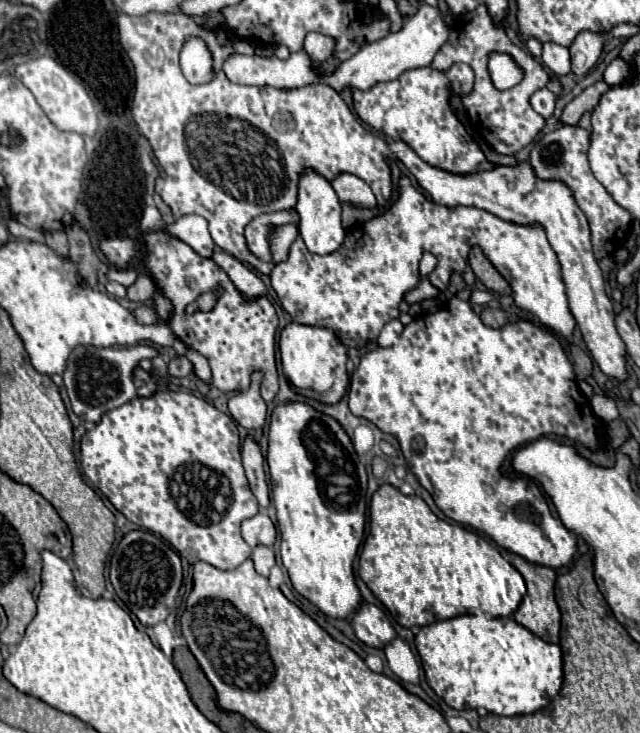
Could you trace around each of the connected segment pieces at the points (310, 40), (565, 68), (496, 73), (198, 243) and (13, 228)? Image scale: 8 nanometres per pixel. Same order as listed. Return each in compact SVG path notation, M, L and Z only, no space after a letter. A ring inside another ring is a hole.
M309 32L303 48L313 58L315 64L323 64L329 56L333 56L335 40L331 40L331 36L323 36L319 32Z
M545 42L543 44L543 62L559 76L565 76L571 72L571 62L569 62L569 50L555 44L555 42Z
M491 54L489 56L489 74L491 74L491 80L493 84L499 88L499 90L507 90L511 86L515 86L523 76L523 72L519 70L519 66L513 62L511 56L507 54Z
M197 214L181 216L175 224L171 224L167 228L167 232L171 236L183 240L185 244L189 244L203 258L209 258L213 254L215 242L213 242L213 238L209 234L207 220L203 216L197 216Z
M11 218L11 220L9 220L7 228L9 228L9 234L11 234L11 236L15 236L15 238L25 238L25 240L33 240L33 242L43 242L43 240L45 240L41 232L31 230L31 228L27 228L27 226L19 224L15 218Z

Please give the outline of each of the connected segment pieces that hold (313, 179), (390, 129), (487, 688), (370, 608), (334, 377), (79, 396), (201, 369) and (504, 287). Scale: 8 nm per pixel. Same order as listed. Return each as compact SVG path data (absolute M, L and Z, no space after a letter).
M305 170L305 174L301 176L299 202L297 202L295 210L299 214L301 238L303 238L307 250L311 254L321 254L321 256L323 254L331 254L331 252L335 252L343 244L347 232L341 226L341 202L335 196L333 186L325 178L317 176L313 170Z
M453 64L447 72L439 72L431 66L413 68L403 72L397 80L377 84L369 90L353 90L353 102L357 116L363 122L393 140L403 140L427 164L453 174L473 174L477 166L485 160L485 156L453 114L449 106L449 86L453 86L459 96L471 92L471 66Z
M463 614L423 626L415 646L433 692L455 710L485 708L499 716L533 714L561 690L563 660L557 644L543 642L509 618Z
M367 602L361 604L357 614L351 618L351 624L357 638L371 648L387 648L387 644L397 636L385 612Z
M291 322L281 332L279 352L283 374L289 380L289 384L293 384L299 390L311 390L311 394L315 394L315 400L323 404L337 404L345 396L349 384L345 368L347 350L331 330Z
M139 344L131 348L95 348L95 346L75 348L63 372L63 382L73 412L87 422L99 422L107 410L119 408L129 400L133 400L137 396L137 388L133 386L133 376L131 376L133 368L137 366L139 360L143 358L153 360L155 356L157 356L157 348L147 344Z
M193 348L187 350L187 358L193 362L193 370L195 370L195 374L197 374L203 382L211 382L211 370L209 370L209 362L207 362L207 358L205 358L203 354L199 354L199 352L195 352Z
M471 248L471 252L469 252L469 264L471 264L475 276L477 276L491 292L497 292L497 294L501 294L501 296L511 294L511 286L509 286L507 280L495 270L495 266L487 260L487 256L483 254L481 248Z

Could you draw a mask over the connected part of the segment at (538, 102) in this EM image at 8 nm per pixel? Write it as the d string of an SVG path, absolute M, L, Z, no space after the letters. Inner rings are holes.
M541 88L531 96L531 104L547 120L553 116L553 110L555 110L555 94L547 88Z

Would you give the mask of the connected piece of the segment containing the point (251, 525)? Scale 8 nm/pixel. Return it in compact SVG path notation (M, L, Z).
M255 514L253 518L247 518L243 524L241 524L241 534L243 534L243 540L255 548L259 544L263 546L273 546L275 538L277 538L277 530L273 526L273 522L269 520L267 514Z

